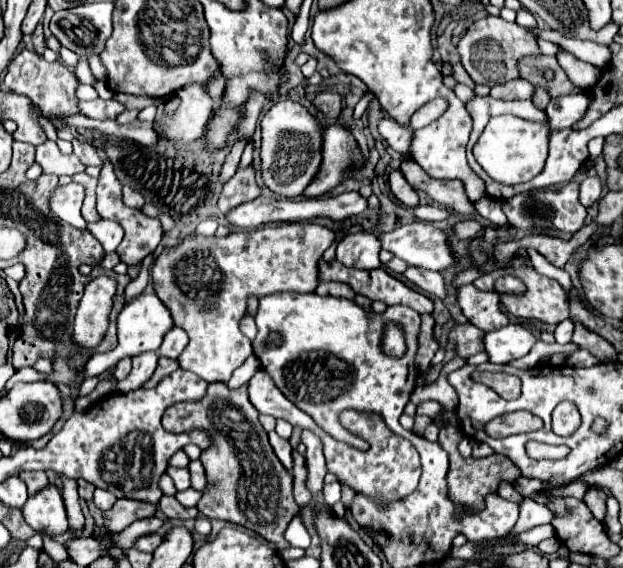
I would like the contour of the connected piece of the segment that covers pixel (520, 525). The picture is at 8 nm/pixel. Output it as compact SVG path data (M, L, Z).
M522 497L522 501L520 501L520 519L518 519L514 531L508 537L518 535L518 533L522 533L522 531L526 531L534 525L542 525L542 523L550 523L550 521L552 521L552 513L544 505L538 505L532 499Z

